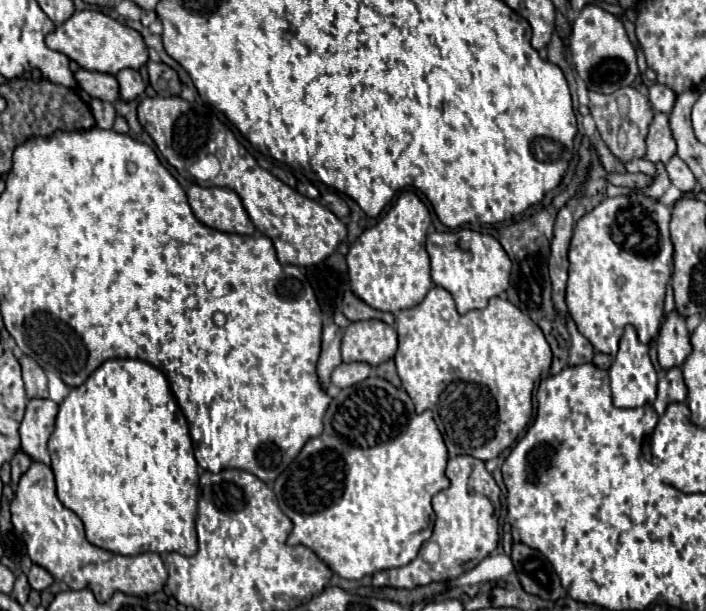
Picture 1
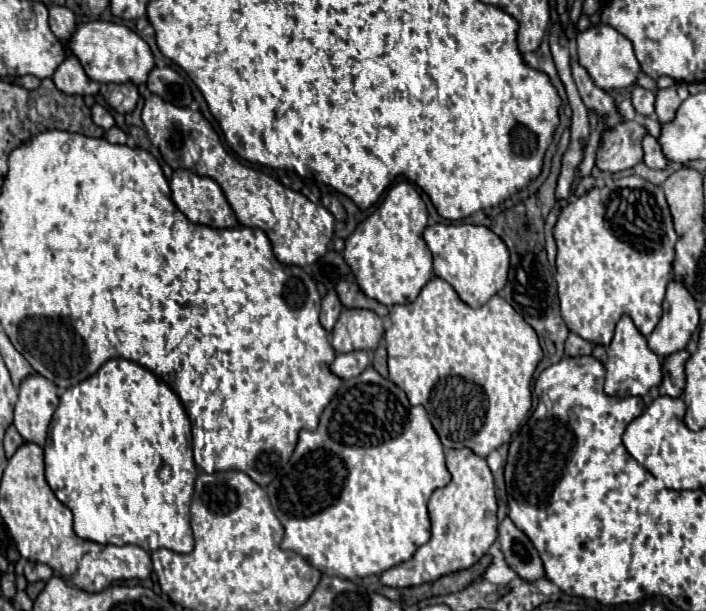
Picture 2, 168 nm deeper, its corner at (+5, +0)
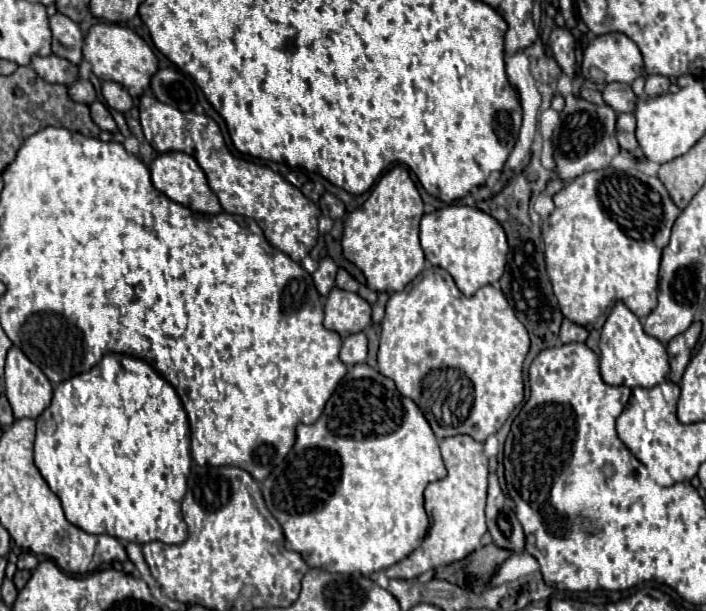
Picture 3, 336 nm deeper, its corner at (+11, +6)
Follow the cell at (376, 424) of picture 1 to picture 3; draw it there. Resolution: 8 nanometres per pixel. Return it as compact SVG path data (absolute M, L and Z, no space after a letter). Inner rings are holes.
M361 363L361 365L353 365L347 371L347 375L339 381L339 385L337 385L335 393L331 395L331 399L327 401L321 417L313 425L297 425L297 441L295 441L293 449L289 451L285 463L275 467L271 471L271 475L261 483L261 491L263 491L263 499L267 503L267 509L273 513L273 517L283 527L285 547L297 551L309 567L319 567L319 569L325 569L329 573L371 575L375 571L381 571L381 569L395 565L397 561L405 559L417 545L421 545L421 541L427 533L427 527L429 527L429 519L427 519L427 513L423 509L423 491L431 481L445 477L445 473L447 471L445 471L445 465L441 459L437 437L429 429L429 423L425 421L421 409L417 409L417 405L413 401L403 397L391 379L387 379L385 375L381 375L377 369L369 367L367 363Z

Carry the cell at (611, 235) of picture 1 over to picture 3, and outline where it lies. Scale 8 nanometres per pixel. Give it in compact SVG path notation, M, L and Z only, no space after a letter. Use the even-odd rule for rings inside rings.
M605 167L573 179L553 197L553 201L555 211L547 221L543 221L543 241L547 273L561 313L587 331L599 331L605 325L613 305L623 301L639 319L645 319L658 303L659 263L663 249L669 245L673 223L679 215L679 209L673 205L659 177L649 177L637 167L625 171Z

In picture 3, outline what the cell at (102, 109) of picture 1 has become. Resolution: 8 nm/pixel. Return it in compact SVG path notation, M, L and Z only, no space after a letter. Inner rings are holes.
M93 101L89 107L91 107L91 119L93 119L101 129L105 129L105 131L117 131L117 125L115 125L113 117L111 117L109 109L107 109L103 103Z

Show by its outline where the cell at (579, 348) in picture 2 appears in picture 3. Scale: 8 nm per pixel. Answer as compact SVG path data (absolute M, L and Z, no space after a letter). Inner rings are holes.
M563 319L563 325L561 325L561 341L563 343L573 343L573 341L585 341L587 339L587 329L585 327L579 327L575 323L571 323L569 319Z

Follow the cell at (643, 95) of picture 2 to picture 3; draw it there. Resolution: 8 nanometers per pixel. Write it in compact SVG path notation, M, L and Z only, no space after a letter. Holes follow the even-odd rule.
M609 83L603 91L603 99L609 107L613 107L617 113L633 113L635 111L635 103L637 103L637 95L633 93L631 87L623 85L623 83Z

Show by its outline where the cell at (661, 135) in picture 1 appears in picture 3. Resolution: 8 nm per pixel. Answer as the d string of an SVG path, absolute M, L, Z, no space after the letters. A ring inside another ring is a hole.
M567 95L565 109L561 111L561 123L553 133L553 147L555 147L555 171L563 181L573 181L575 177L609 167L611 159L619 155L621 147L615 137L617 127L617 113L609 105L595 105L581 97Z

